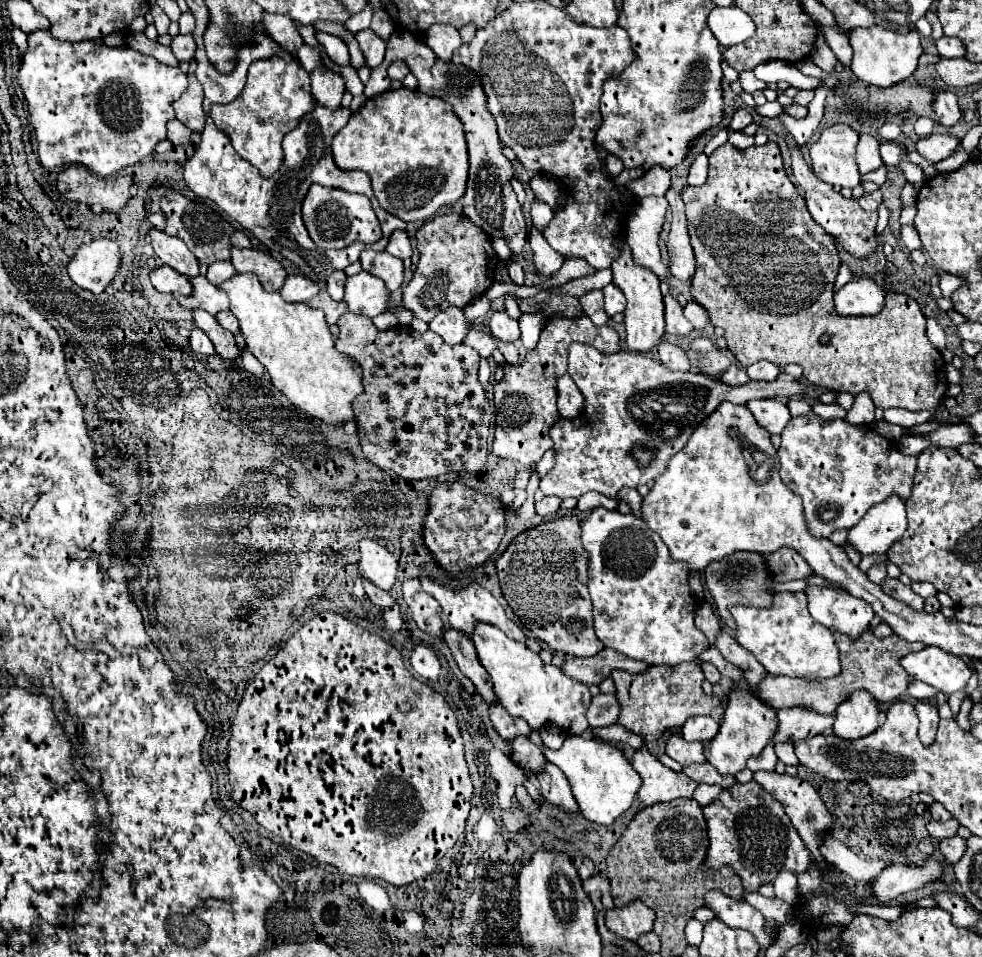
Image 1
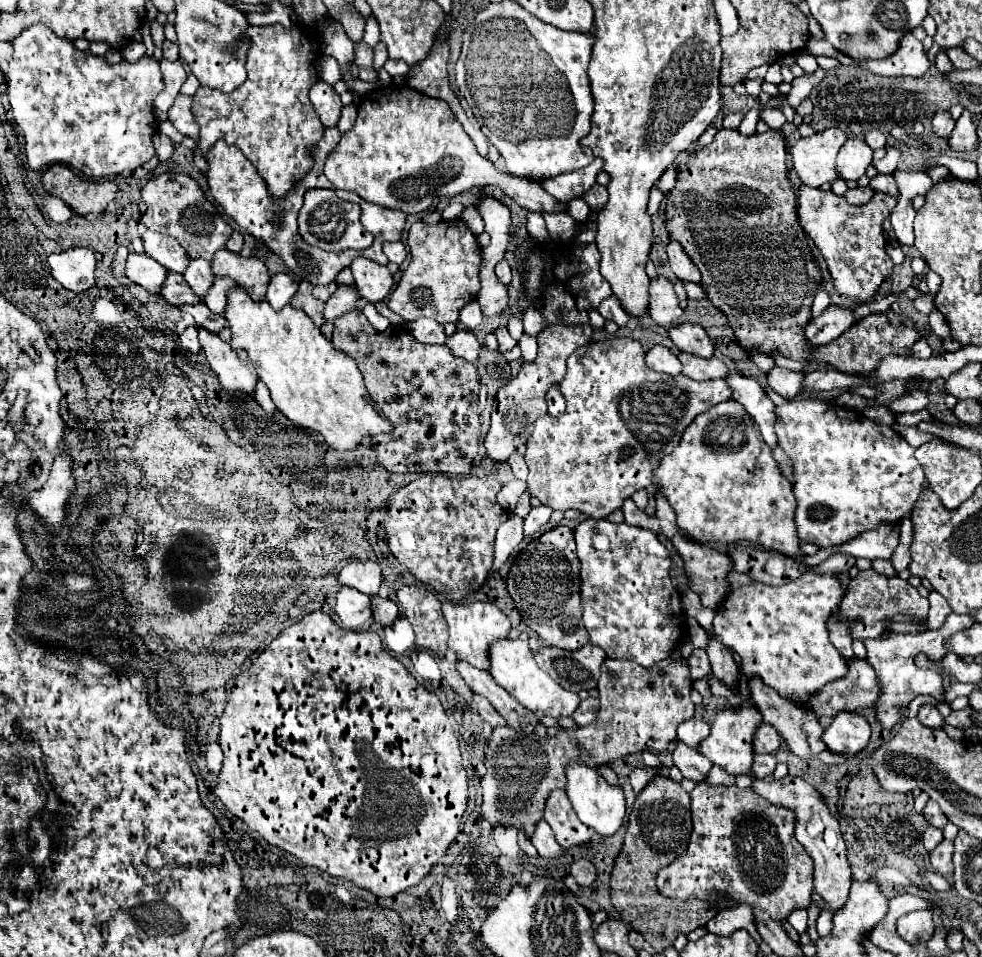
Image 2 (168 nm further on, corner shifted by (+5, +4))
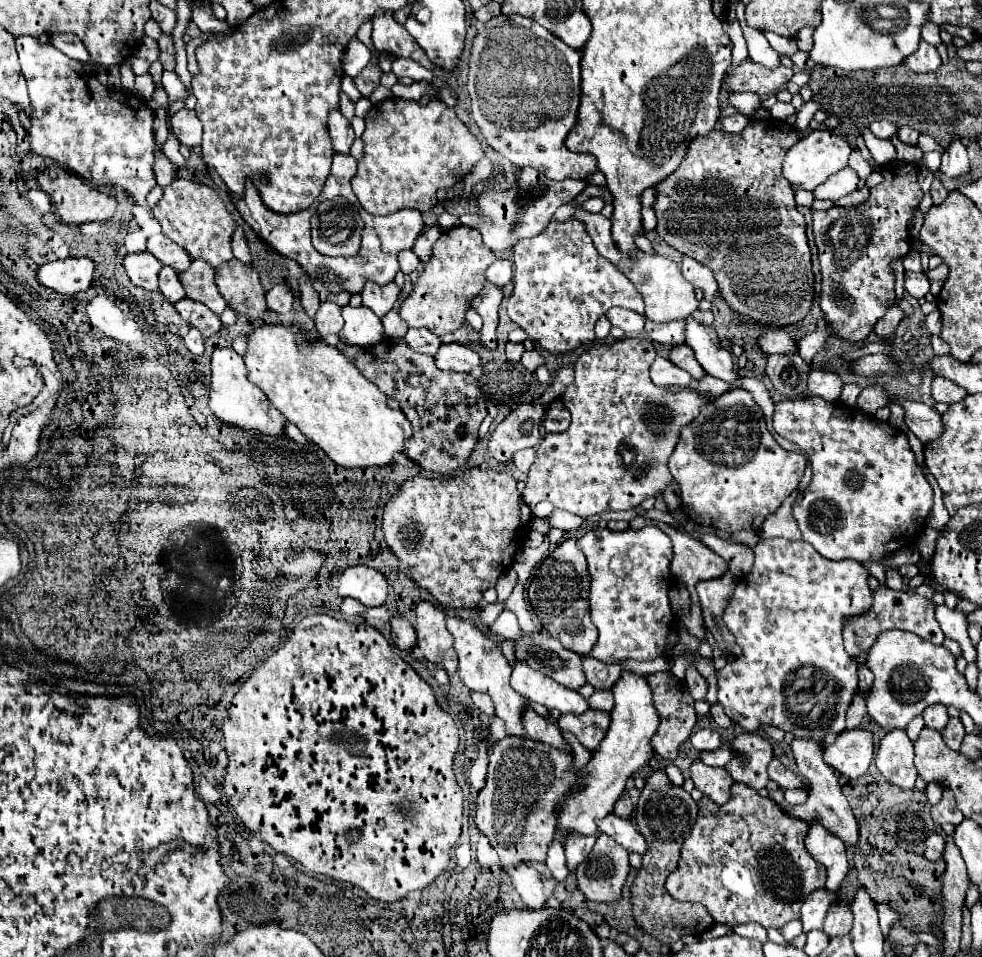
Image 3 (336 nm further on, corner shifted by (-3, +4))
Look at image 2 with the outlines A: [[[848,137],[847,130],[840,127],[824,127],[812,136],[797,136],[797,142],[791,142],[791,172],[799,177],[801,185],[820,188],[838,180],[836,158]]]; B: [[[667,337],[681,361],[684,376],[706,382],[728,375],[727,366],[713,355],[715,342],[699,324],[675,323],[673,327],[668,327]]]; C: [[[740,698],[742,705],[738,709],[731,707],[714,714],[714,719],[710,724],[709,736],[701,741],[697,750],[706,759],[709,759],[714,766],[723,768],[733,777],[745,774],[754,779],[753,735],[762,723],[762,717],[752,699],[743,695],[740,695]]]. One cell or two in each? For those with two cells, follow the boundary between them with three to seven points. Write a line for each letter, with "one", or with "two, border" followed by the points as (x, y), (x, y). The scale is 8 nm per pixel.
A: one
B: two, border (676, 352), (687, 351), (702, 357), (713, 357)
C: one

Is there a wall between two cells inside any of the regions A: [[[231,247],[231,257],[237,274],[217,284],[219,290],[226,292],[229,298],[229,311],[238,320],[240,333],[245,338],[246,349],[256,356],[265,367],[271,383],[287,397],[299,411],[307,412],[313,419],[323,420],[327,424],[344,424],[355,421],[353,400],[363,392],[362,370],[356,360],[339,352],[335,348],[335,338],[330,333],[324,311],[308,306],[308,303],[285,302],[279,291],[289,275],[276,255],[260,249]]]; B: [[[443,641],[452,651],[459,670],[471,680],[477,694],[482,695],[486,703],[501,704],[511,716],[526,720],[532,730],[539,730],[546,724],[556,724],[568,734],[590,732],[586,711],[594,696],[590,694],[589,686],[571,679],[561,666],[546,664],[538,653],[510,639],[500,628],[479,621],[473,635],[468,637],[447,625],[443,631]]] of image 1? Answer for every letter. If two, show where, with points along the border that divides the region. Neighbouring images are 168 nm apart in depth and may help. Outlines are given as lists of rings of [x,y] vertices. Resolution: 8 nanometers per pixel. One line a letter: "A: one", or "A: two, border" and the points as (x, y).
A: two, border (237, 273), (251, 272), (259, 279), (261, 285), (266, 290), (278, 291)
B: two, border (471, 637), (477, 659), (490, 679), (491, 689), (497, 702)

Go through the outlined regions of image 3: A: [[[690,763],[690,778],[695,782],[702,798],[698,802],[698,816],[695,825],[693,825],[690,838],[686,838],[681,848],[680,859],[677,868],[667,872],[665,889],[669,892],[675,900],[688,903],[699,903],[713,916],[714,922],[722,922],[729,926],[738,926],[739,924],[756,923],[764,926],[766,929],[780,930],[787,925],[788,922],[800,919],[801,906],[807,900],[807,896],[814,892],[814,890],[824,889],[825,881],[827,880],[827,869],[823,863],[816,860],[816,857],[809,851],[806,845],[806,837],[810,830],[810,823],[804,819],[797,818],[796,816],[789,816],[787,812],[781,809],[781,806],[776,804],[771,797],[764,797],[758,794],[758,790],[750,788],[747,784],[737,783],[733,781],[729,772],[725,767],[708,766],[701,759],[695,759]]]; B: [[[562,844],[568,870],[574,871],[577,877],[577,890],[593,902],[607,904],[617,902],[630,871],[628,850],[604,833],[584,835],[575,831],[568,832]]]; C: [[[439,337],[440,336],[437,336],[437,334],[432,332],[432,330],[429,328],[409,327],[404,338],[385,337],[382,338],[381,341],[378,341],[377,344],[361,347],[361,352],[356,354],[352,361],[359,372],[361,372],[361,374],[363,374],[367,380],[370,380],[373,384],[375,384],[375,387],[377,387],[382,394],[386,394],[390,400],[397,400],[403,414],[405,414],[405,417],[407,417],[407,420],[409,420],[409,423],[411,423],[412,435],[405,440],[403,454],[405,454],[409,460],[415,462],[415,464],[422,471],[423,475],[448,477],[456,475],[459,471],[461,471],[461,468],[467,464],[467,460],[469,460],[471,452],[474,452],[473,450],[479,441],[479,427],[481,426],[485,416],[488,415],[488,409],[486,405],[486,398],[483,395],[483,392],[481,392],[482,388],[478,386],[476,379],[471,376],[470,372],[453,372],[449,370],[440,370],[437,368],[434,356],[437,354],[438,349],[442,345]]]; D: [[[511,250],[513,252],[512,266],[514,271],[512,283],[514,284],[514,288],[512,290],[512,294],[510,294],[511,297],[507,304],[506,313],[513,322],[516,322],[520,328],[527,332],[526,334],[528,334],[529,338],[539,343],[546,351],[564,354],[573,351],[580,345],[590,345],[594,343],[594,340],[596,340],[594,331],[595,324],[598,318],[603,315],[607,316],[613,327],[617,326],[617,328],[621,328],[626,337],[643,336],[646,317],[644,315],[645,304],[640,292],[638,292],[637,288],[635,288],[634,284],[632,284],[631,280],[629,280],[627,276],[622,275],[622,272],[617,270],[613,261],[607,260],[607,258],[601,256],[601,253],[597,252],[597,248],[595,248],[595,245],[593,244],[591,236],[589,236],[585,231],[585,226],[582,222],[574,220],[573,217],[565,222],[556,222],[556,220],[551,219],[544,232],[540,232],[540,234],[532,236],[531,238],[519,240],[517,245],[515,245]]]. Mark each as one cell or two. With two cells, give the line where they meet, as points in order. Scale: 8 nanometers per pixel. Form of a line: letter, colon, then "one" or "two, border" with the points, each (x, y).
A: two, border (734, 782), (729, 788), (730, 795), (724, 803), (717, 803), (708, 795), (702, 795)
B: two, border (600, 833), (589, 853), (575, 867), (574, 871)
C: two, border (404, 338), (415, 351), (430, 354), (433, 357)
D: two, border (606, 314), (611, 307), (621, 306), (633, 309), (643, 315)

